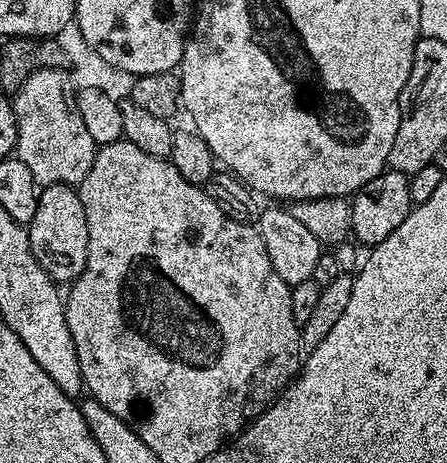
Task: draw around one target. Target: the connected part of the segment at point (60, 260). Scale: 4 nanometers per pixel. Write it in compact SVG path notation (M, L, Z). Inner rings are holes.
M48 184L40 191L37 214L33 214L27 228L27 237L33 254L52 280L67 286L85 270L89 254L89 226L85 218L85 206L78 191L69 184Z

